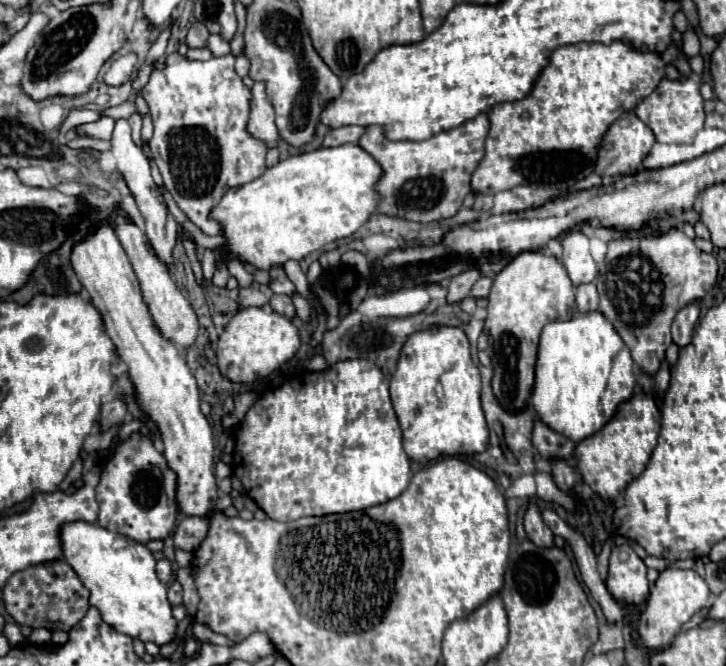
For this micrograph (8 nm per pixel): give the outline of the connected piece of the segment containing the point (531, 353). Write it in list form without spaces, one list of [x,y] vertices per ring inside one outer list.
[[[520,252],[500,274],[494,276],[490,294],[488,294],[488,318],[486,318],[486,332],[490,336],[490,358],[494,366],[494,380],[492,388],[496,398],[506,410],[520,410],[526,404],[526,398],[532,392],[534,384],[534,364],[536,364],[536,350],[538,338],[546,322],[550,320],[568,320],[576,312],[574,306],[574,286],[564,270],[562,262],[554,256],[538,252]]]

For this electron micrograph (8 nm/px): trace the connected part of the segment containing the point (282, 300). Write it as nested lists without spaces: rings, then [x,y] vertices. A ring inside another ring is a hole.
[[[274,294],[270,298],[270,308],[276,310],[278,314],[284,314],[286,318],[292,318],[296,312],[294,312],[294,304],[292,304],[292,298],[286,296],[286,294]]]

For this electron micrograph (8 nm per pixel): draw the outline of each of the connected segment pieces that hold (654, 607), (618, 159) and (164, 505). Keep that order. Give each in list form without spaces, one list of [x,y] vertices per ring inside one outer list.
[[[668,568],[660,572],[660,578],[656,580],[646,606],[638,618],[638,634],[640,642],[652,650],[662,650],[670,644],[670,640],[680,632],[680,626],[688,622],[696,612],[706,608],[710,602],[710,588],[704,582],[702,576],[698,576],[694,570],[674,570]]]
[[[628,112],[600,140],[594,172],[598,176],[624,176],[642,164],[654,142],[652,130],[634,112]]]
[[[134,432],[124,440],[114,436],[112,458],[102,468],[96,500],[100,506],[98,524],[102,528],[142,544],[148,540],[164,540],[172,534],[178,514],[176,474],[168,468],[164,454],[154,448],[148,436],[140,432]]]

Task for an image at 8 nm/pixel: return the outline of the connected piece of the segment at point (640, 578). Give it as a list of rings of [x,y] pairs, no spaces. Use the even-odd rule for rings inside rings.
[[[630,544],[614,546],[608,570],[608,590],[616,600],[642,604],[648,596],[646,564],[638,558]]]

